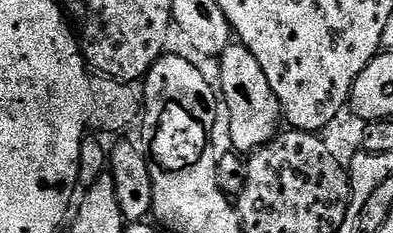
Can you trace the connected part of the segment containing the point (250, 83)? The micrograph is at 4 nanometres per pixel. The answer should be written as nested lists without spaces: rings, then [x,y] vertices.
[[[231,43],[219,58],[220,83],[218,91],[224,101],[228,124],[226,130],[231,137],[231,148],[242,155],[250,155],[273,141],[279,132],[281,105],[268,83],[264,69],[256,57],[241,43]]]

